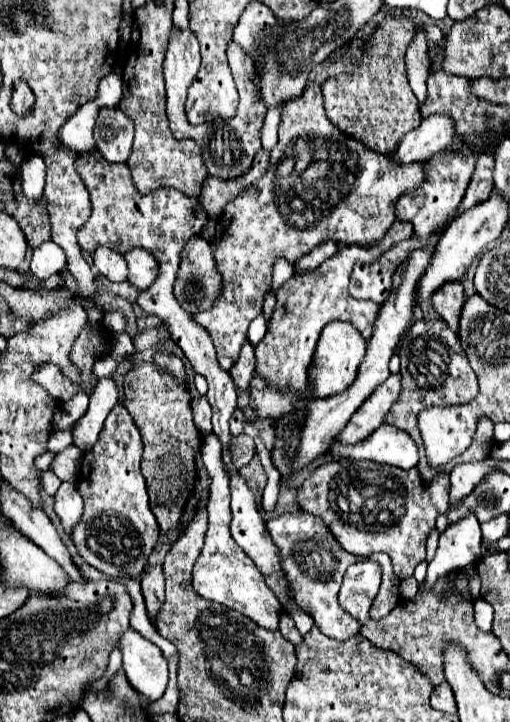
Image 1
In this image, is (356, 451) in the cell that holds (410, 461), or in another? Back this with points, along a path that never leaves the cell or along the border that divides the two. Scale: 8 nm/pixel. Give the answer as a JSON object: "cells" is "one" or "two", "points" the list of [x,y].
{"cells":"one","points":[[383,454]]}

